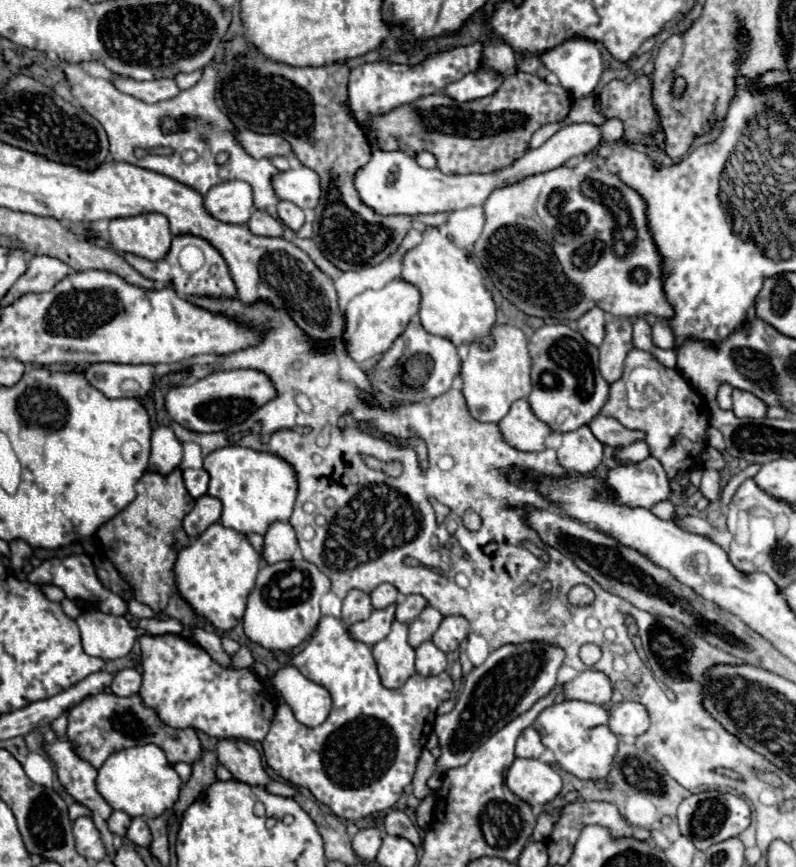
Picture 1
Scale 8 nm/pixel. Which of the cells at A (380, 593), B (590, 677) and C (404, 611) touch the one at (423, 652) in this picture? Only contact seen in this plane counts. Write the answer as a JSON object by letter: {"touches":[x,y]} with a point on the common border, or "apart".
{"A":"apart","B":"apart","C":"apart"}

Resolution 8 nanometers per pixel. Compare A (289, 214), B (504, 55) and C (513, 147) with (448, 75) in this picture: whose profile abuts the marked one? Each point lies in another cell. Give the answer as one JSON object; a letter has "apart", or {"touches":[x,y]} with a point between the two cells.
{"A":"apart","B":{"touches":[481,53]},"C":{"touches":[403,105]}}

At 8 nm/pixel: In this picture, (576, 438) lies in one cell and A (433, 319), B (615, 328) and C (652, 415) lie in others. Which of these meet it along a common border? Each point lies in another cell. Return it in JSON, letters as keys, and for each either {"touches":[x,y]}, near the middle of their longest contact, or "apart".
{"A":"apart","B":"apart","C":"apart"}

